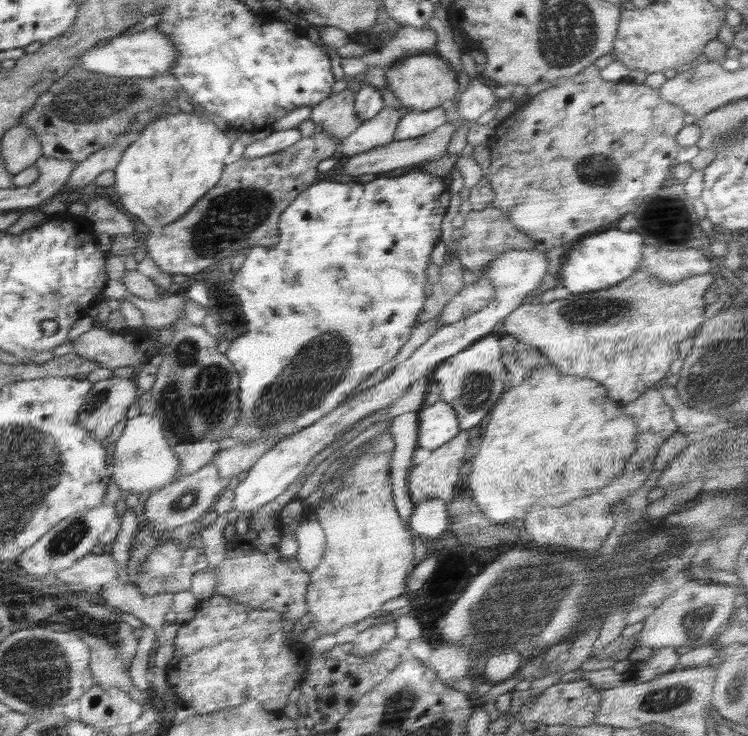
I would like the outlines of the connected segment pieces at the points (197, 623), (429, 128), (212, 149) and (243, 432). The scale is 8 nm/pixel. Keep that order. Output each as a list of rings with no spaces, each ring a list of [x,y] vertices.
[[[215,594],[212,595],[210,599],[200,602],[193,619],[184,622],[180,628],[178,628],[178,632],[176,632],[174,656],[166,668],[168,684],[170,684],[172,692],[185,702],[187,706],[194,706],[193,710],[196,710],[196,714],[198,715],[229,709],[232,706],[236,707],[240,704],[244,704],[244,702],[252,700],[262,702],[262,705],[266,704],[266,712],[282,710],[286,706],[291,691],[298,688],[303,678],[308,674],[306,665],[310,660],[310,651],[307,646],[301,645],[284,631],[282,620],[284,620],[284,618],[279,612],[252,609],[250,606],[236,603],[235,601],[229,600],[227,597]]]
[[[437,106],[431,110],[412,111],[399,121],[394,132],[394,141],[413,139],[433,132],[448,121],[444,106]]]
[[[178,111],[153,121],[125,148],[120,162],[113,168],[119,206],[137,221],[142,231],[159,229],[176,222],[220,181],[231,143],[228,134],[224,134],[216,125],[191,113]]]
[[[412,169],[410,172],[395,177],[377,177],[376,179],[359,183],[353,180],[348,183],[330,182],[326,180],[312,184],[302,192],[280,215],[278,232],[280,241],[268,249],[254,246],[246,251],[245,259],[232,280],[232,290],[239,300],[239,306],[246,320],[246,332],[230,342],[224,356],[234,365],[240,375],[238,384],[238,399],[240,399],[240,416],[236,426],[224,434],[222,450],[244,441],[264,439],[274,435],[288,436],[292,433],[314,424],[323,416],[332,412],[344,402],[344,399],[370,375],[389,360],[392,360],[400,348],[407,344],[413,327],[417,324],[418,315],[423,311],[426,300],[424,286],[427,282],[426,269],[434,247],[441,240],[442,219],[450,204],[450,188],[444,178],[429,174],[424,170]]]

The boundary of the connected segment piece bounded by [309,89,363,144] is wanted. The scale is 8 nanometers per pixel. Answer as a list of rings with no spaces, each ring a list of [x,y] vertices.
[[[348,89],[331,95],[311,107],[309,120],[316,125],[316,131],[336,138],[336,142],[340,144],[363,124],[363,120],[357,116],[354,100],[354,92]]]

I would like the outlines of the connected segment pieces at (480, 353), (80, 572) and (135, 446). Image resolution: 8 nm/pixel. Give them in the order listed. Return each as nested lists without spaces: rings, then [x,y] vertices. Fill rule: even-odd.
[[[487,335],[446,359],[434,370],[441,399],[454,407],[460,430],[470,430],[478,422],[485,422],[494,404],[500,400],[500,394],[504,392],[505,379],[502,378],[502,372],[507,367],[505,351],[500,347],[499,340],[496,336]]]
[[[105,552],[100,555],[88,554],[87,556],[84,556],[84,558],[80,558],[75,564],[72,564],[70,568],[62,570],[54,576],[62,578],[62,580],[68,582],[68,584],[78,584],[78,582],[82,582],[82,584],[90,584],[90,586],[97,584],[101,589],[108,584],[114,584],[115,580],[118,580],[117,563],[112,558],[112,555]]]
[[[140,413],[140,415],[128,418],[124,431],[120,438],[116,440],[114,450],[114,465],[111,468],[111,472],[120,490],[128,490],[129,494],[140,496],[140,494],[144,492],[152,494],[154,491],[159,491],[176,481],[174,475],[178,473],[180,460],[178,460],[178,456],[174,454],[174,450],[170,448],[168,440],[166,440],[166,436],[164,436],[164,428],[162,428],[160,419],[156,414],[147,415]]]

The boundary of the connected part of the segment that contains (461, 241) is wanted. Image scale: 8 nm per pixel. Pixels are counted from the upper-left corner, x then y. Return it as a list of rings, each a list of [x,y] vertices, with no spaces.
[[[488,206],[479,211],[469,211],[464,216],[464,225],[458,228],[458,232],[463,235],[455,243],[458,245],[458,261],[471,271],[484,271],[488,263],[510,249],[534,249],[536,246],[536,241],[517,229],[500,208]]]

